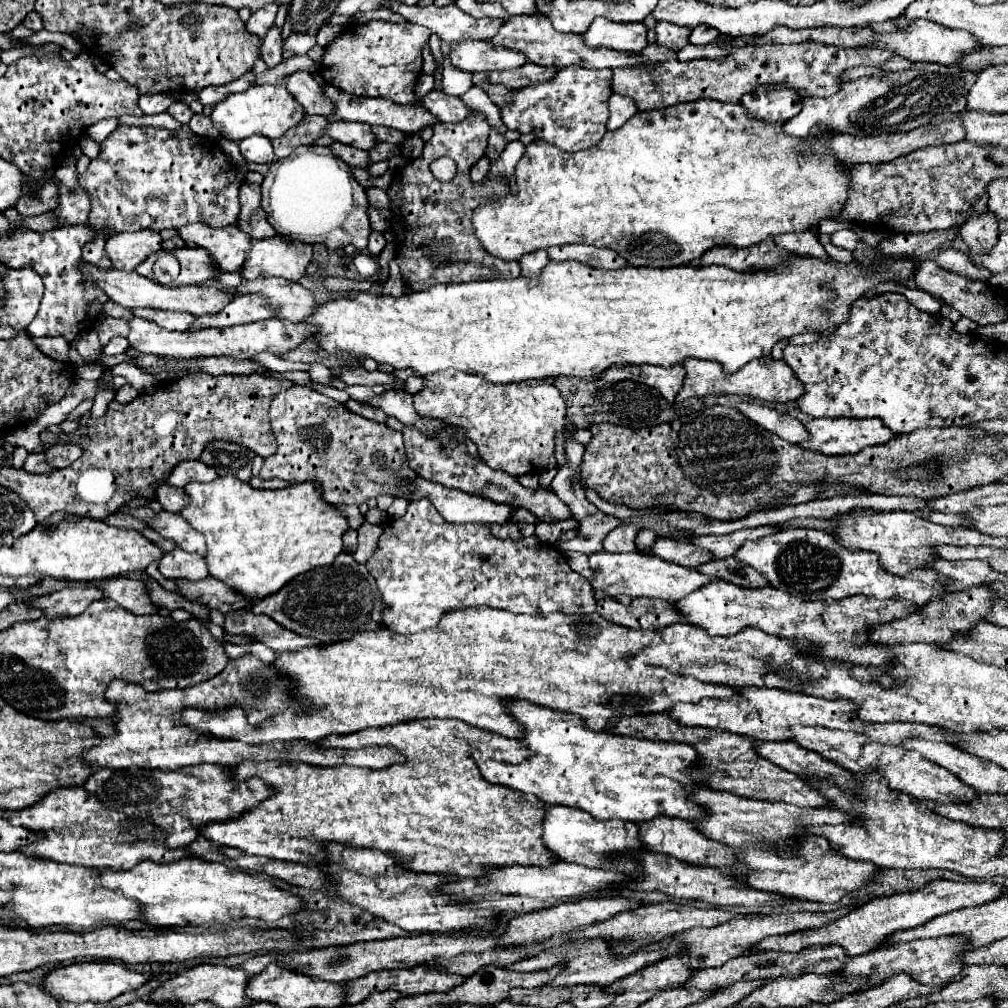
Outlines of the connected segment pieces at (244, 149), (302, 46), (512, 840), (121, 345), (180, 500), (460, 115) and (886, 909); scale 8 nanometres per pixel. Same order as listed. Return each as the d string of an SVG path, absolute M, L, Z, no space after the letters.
M250 136L246 140L240 142L240 152L248 162L258 162L258 164L266 164L274 160L274 152L272 152L272 144L268 138L264 136Z
M290 34L284 40L284 50L290 52L292 56L306 54L312 46L316 46L316 36L310 36L310 34Z
M414 720L414 722L404 722L404 724L394 724L394 726L384 726L384 728L364 728L362 732L352 732L350 736L326 736L326 740L320 740L316 746L318 748L368 748L368 746L392 746L396 748L406 762L402 764L392 764L386 766L382 770L372 770L372 768L352 768L352 766L342 766L342 768L318 768L318 766L308 766L308 764L296 764L296 762L268 762L268 764L238 764L232 768L232 776L234 782L246 782L254 776L262 778L270 788L272 794L262 800L258 806L242 812L238 818L230 818L230 820L222 820L222 822L210 822L204 824L200 828L200 834L218 844L218 846L232 846L238 848L250 856L266 856L266 858L276 858L276 860L286 860L286 862L302 862L302 864L318 864L322 862L322 848L320 842L338 842L338 844L350 844L352 848L376 848L380 852L386 852L390 856L394 856L398 860L398 864L402 864L404 868L410 868L414 872L450 872L450 874L458 874L458 876L480 876L486 868L498 868L498 866L510 866L510 864L552 864L556 860L556 856L542 844L542 828L538 826L542 822L542 806L538 808L538 804L534 804L526 794L514 792L508 786L500 786L500 784L490 784L488 780L482 778L476 762L472 760L468 748L470 744L476 744L476 748L482 752L484 758L496 758L500 762L508 762L508 764L520 764L522 760L526 760L528 752L524 748L524 744L520 744L520 740L516 738L506 738L506 736L498 736L494 732L470 726L462 720Z
M112 338L108 342L108 346L104 348L104 354L108 356L116 356L116 354L122 354L128 350L128 340L126 338Z
M160 484L154 492L154 498L162 504L166 512L180 512L188 504L188 496L184 494L184 490L172 488L168 484Z
M432 90L426 96L422 96L420 104L442 122L460 122L470 114L470 110L462 104L460 98L448 96L440 90Z
M934 880L922 890L916 892L904 892L904 894L894 894L886 898L874 898L866 902L864 906L854 908L850 914L822 926L816 930L802 930L786 936L768 936L758 944L760 950L780 950L780 952L798 952L808 946L824 946L824 944L840 944L848 956L858 956L866 954L870 950L876 950L882 946L882 940L886 936L892 936L894 932L906 930L906 928L916 928L918 924L926 924L926 920L932 920L934 916L954 912L960 908L968 906L980 906L986 902L996 900L1002 896L1004 886L994 884L994 882L950 882L950 880Z

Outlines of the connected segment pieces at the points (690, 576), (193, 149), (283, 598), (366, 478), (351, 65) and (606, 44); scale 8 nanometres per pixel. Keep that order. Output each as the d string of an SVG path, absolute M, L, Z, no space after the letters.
M594 552L588 556L590 568L594 576L590 578L590 584L596 590L602 590L604 594L616 598L616 596L648 596L648 598L662 598L662 600L680 600L682 596L694 592L696 588L708 584L714 580L714 576L704 576L692 568L684 568L678 564L670 564L666 560L658 560L654 556L642 554L642 552L628 552L628 554L614 554L614 552Z
M188 125L178 131L162 130L152 126L118 126L104 142L100 156L90 162L90 178L82 178L80 186L88 190L92 200L90 224L96 230L114 232L136 232L150 228L160 232L162 228L180 228L190 222L204 222L212 228L236 224L240 202L238 190L246 176L232 164L222 164L222 152L204 148L199 136Z
M340 552L330 566L318 566L296 576L282 590L254 604L252 612L266 614L280 626L322 642L338 640L338 636L342 636L340 640L346 640L362 630L376 630L382 626L382 598L376 580L366 566L358 564L348 552Z
M294 384L288 390L278 392L270 404L270 424L276 438L276 454L264 458L260 478L282 478L290 482L320 482L324 486L324 500L328 504L362 504L368 498L390 494L396 498L396 488L404 478L414 478L414 470L408 466L404 454L402 432L388 428L386 424L366 420L364 416L352 414L340 402L322 396L310 386Z
M370 20L368 24L356 24L342 30L334 42L330 42L324 50L320 74L326 84L334 84L342 88L342 92L354 96L368 96L368 98L386 98L394 100L396 104L418 104L414 96L414 84L422 72L422 50L428 46L428 28L412 24L412 22L386 22L386 20Z
M596 18L590 28L582 32L582 42L588 48L610 48L618 52L640 52L648 44L644 24L622 24L608 18Z

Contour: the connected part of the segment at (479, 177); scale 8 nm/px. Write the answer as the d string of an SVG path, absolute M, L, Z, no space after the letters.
M486 156L480 158L480 160L472 166L472 170L470 170L470 180L472 180L472 182L482 182L484 176L486 176L486 172L488 172L488 164L490 164L490 160L488 160Z

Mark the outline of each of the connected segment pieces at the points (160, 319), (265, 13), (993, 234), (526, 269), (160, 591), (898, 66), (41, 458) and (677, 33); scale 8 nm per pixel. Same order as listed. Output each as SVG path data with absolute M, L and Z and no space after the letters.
M134 308L132 310L134 316L156 322L158 326L166 328L166 330L178 330L178 332L186 332L190 328L190 324L194 322L194 316L188 312L162 312L162 310L148 310L148 308Z
M266 4L258 12L252 12L252 16L246 22L248 32L252 32L256 36L266 36L266 32L270 30L270 26L276 20L276 12L278 12L278 4Z
M990 210L978 216L970 216L960 226L960 236L974 254L988 252L998 240L998 218Z
M538 250L538 252L530 252L526 256L520 258L520 272L522 276L528 276L528 278L534 278L540 274L540 270L548 264L548 256L546 256L546 250Z
M146 576L142 582L144 582L144 586L146 586L146 590L148 590L148 596L150 596L150 600L152 600L154 604L158 604L158 606L162 606L162 608L168 608L168 610L184 608L184 610L188 610L190 614L194 614L196 618L208 618L206 606L198 606L198 604L182 598L182 596L176 594L176 592L164 590L164 588L162 588L154 578L150 578L150 576Z
M894 56L890 62L886 62L884 66L880 66L882 70L904 70L904 68L910 68L910 66L914 66L914 62L910 62L908 58L904 58L904 56Z
M34 452L34 454L28 454L24 462L24 470L30 474L50 474L54 472L54 466L46 462L46 456L42 452Z
M658 22L656 24L656 44L670 48L670 50L680 50L688 44L688 36L690 36L690 28L686 26L676 26L676 24L666 24L666 22Z

